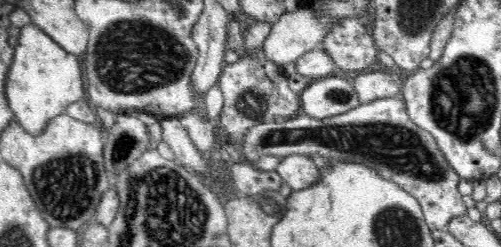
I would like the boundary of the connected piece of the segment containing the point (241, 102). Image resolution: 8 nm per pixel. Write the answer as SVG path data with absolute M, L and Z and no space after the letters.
M258 47L255 56L226 64L217 84L223 92L223 111L216 125L231 143L240 143L250 126L256 126L258 122L274 122L276 116L296 118L300 113L300 95L290 89L282 66L266 59L264 47Z

